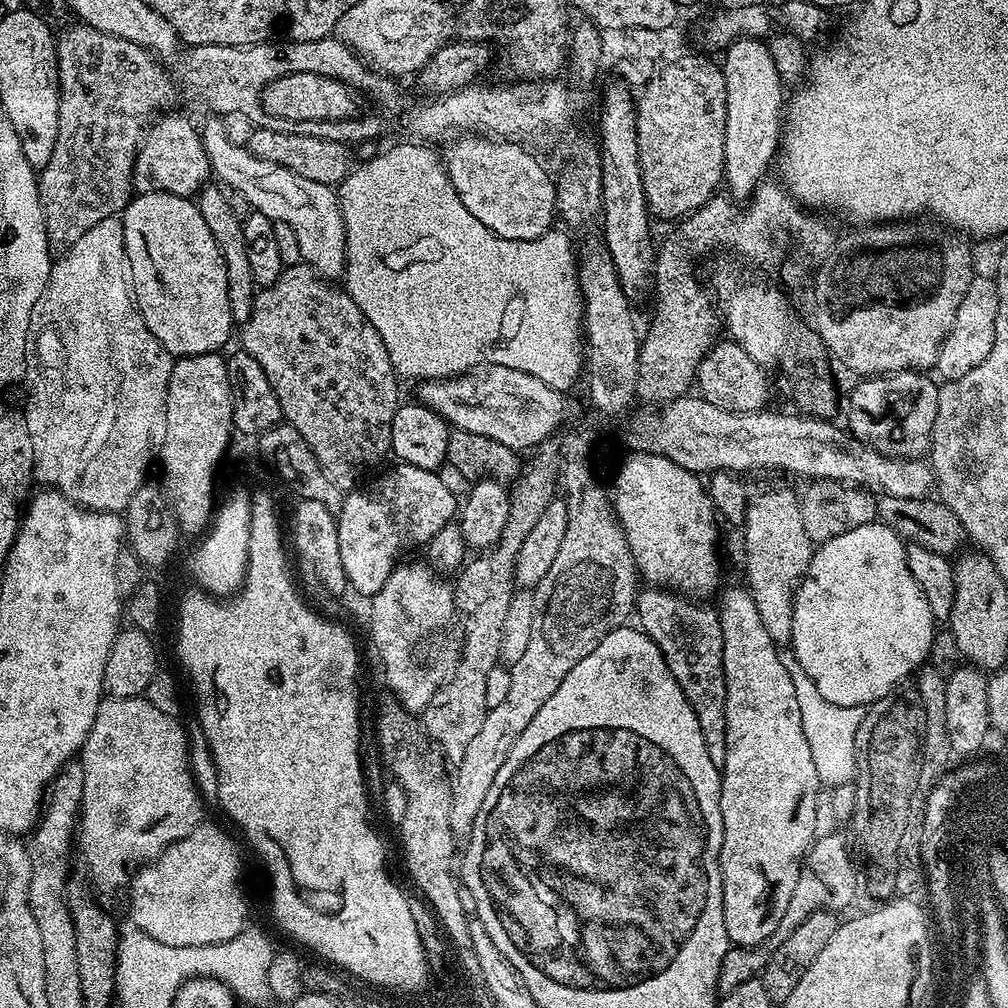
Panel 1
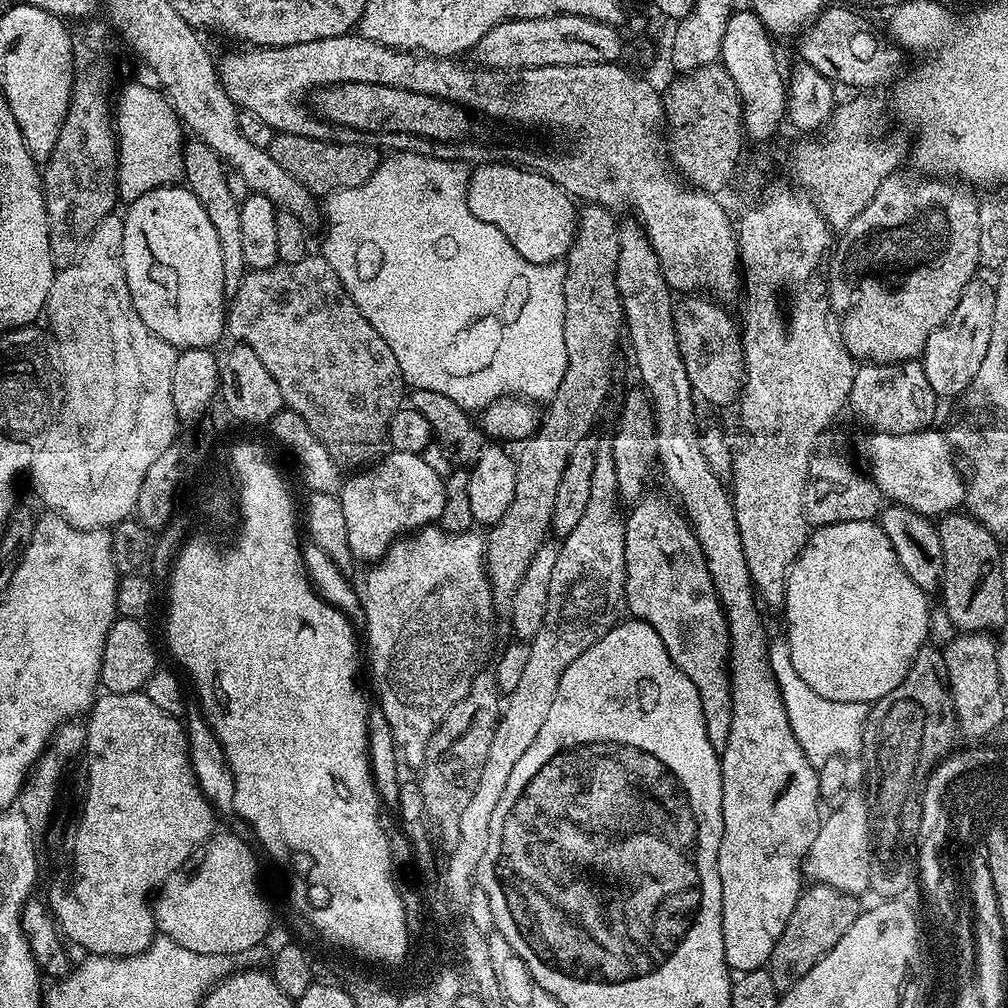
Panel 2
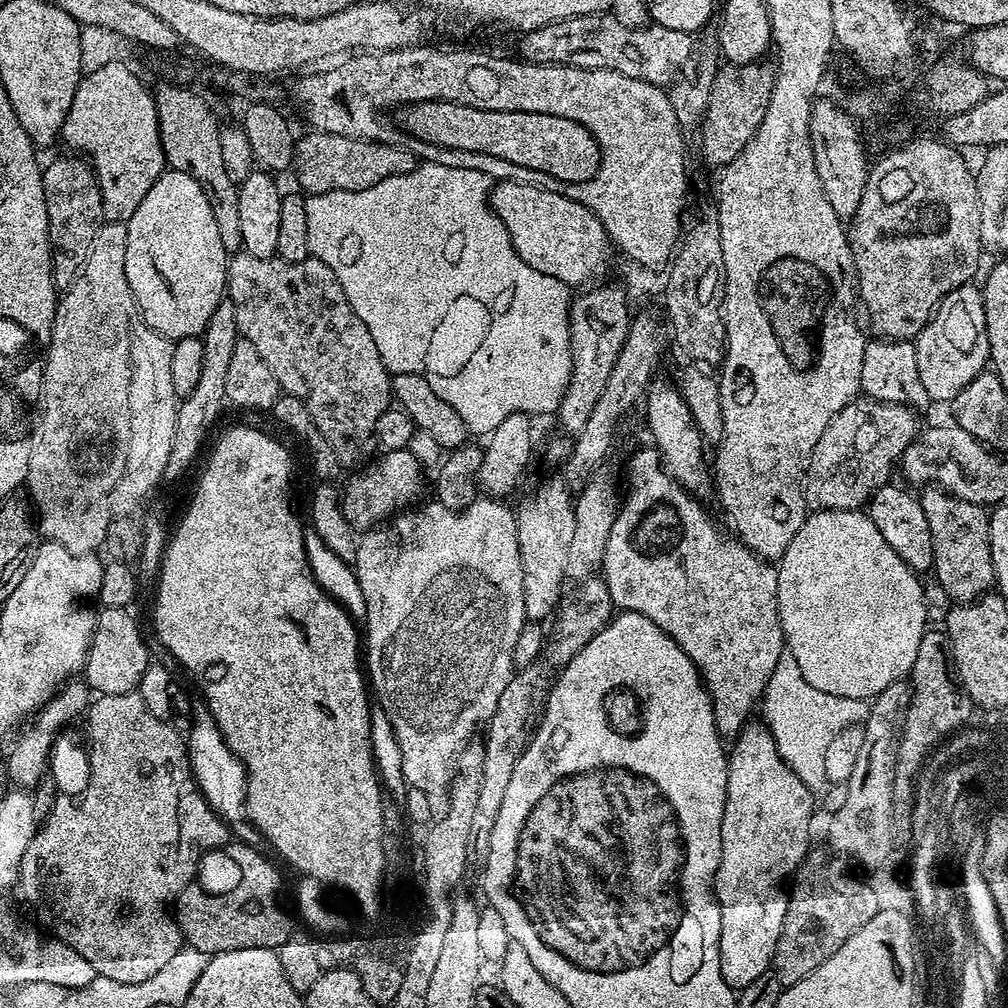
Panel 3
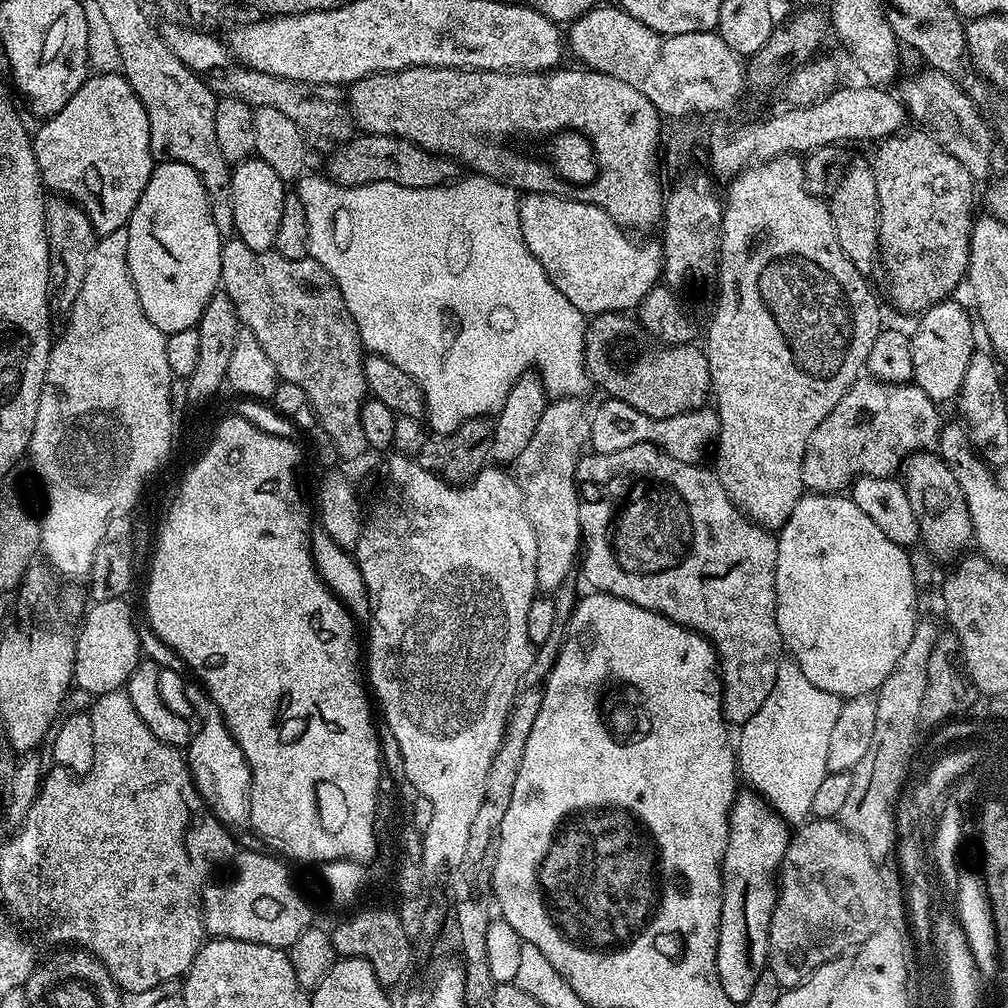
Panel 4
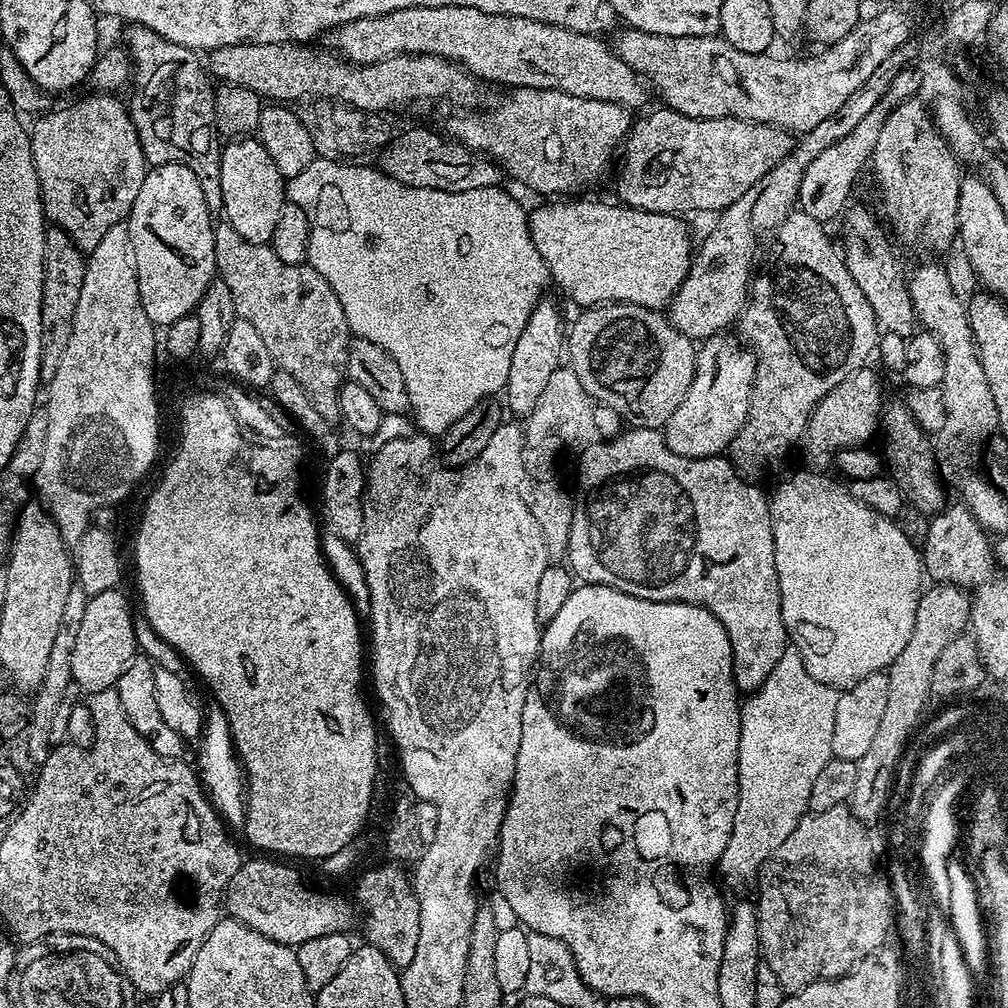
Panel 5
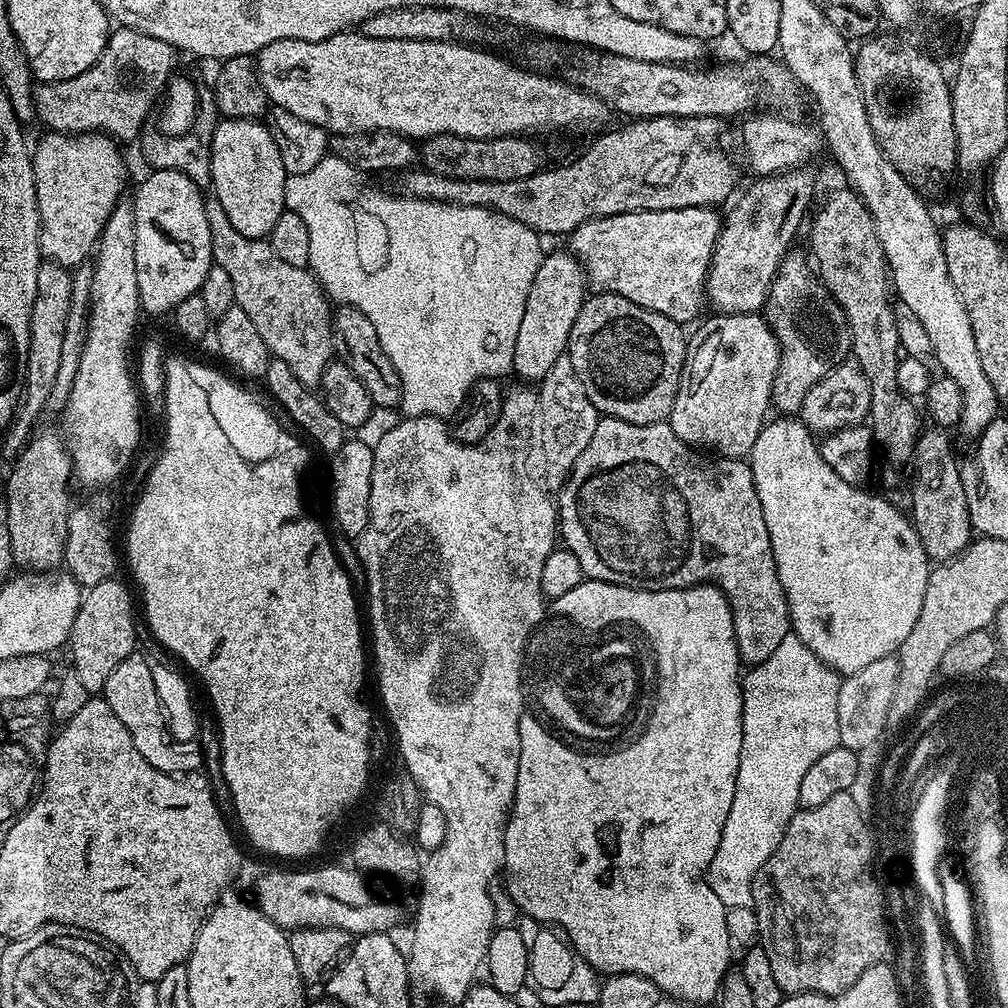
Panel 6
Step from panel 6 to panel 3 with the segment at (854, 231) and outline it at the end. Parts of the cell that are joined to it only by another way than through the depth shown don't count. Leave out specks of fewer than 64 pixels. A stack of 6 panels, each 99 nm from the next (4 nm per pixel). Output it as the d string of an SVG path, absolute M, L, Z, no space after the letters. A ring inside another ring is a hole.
M928 486L921 492L924 493L919 493L918 499L922 506L922 514L926 514L926 522L930 522L930 542L934 542L932 572L942 584L942 589L946 590L950 600L956 604L971 604L973 600L979 600L985 594L991 593L996 583L996 571L990 550L989 513L985 505L951 496L939 486Z

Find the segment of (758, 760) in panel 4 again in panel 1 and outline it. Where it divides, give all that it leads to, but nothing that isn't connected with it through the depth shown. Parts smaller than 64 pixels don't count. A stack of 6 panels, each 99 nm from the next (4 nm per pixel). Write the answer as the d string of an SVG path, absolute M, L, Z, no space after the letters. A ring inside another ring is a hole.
M790 650L781 651L782 666L794 682L794 694L798 694L798 710L802 714L802 730L806 733L806 742L810 742L810 754L814 757L814 766L818 770L821 785L835 786L851 784L856 779L856 732L864 720L864 712L854 706L838 706L826 702L818 694L818 686L802 670L798 658Z

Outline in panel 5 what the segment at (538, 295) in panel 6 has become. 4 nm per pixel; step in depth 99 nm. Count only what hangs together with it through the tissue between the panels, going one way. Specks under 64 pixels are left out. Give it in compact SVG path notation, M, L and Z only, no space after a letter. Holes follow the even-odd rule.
M541 298L534 306L526 326L522 326L522 334L518 334L518 342L514 342L514 358L510 358L510 374L504 383L502 396L506 401L507 411L511 415L513 412L514 415L520 416L516 418L528 417L534 410L534 406L538 406L538 398L542 398L548 379L550 379L550 374L554 374L554 370L561 367L562 364L562 353L566 348L566 320L564 324L563 318L560 317L559 306L548 299Z

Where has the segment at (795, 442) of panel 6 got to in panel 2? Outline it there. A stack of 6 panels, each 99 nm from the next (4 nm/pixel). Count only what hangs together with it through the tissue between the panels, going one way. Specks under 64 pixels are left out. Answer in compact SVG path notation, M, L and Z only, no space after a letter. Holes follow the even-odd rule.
M867 520L819 525L788 572L782 615L788 623L790 662L794 662L802 682L830 702L881 700L892 684L906 678L918 650L928 640L928 600L926 593L914 586L910 574L902 570L902 562L898 562L898 554L894 554L879 523Z

